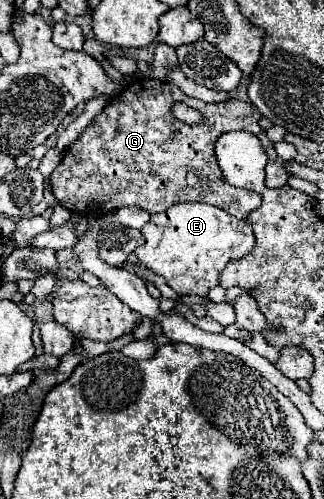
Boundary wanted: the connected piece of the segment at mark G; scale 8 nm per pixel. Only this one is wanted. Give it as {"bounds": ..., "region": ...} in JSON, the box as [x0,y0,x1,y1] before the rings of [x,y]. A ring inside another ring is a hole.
{"bounds":[52,78,288,218],"region":[[[136,78],[132,80],[118,96],[114,96],[112,102],[106,104],[106,108],[84,128],[84,132],[78,136],[74,144],[70,144],[64,150],[62,162],[52,172],[52,192],[56,200],[68,208],[70,212],[82,212],[84,216],[98,218],[102,214],[108,214],[110,210],[118,210],[122,206],[138,206],[146,210],[148,214],[162,212],[178,202],[206,202],[212,206],[218,206],[226,212],[230,212],[236,218],[246,218],[254,208],[260,206],[262,196],[244,188],[236,188],[226,182],[226,178],[220,172],[220,166],[216,162],[214,144],[220,138],[222,132],[232,130],[246,130],[246,132],[262,132],[262,146],[268,154],[266,164],[266,186],[268,188],[280,188],[288,182],[288,172],[284,170],[284,160],[280,160],[274,152],[274,144],[268,140],[266,132],[258,126],[260,112],[252,102],[242,100],[226,100],[220,104],[206,104],[202,100],[186,96],[176,84],[172,82],[160,82],[152,78]],[[182,100],[188,106],[200,110],[204,114],[204,124],[190,126],[182,124],[172,116],[172,102]]]}

